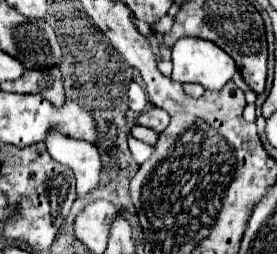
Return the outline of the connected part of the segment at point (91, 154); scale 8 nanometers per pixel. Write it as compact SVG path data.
M48 131L44 143L56 161L72 167L78 183L78 193L88 193L96 187L102 167L96 145L64 137L60 131Z

